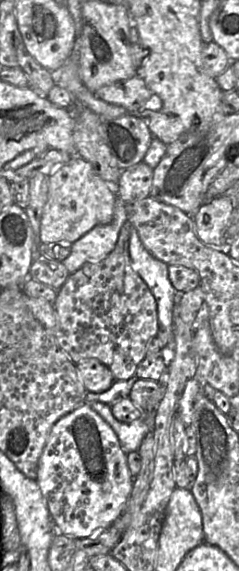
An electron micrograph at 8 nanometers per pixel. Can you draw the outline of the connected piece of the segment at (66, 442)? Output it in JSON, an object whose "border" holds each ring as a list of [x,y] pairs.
{"border":[[[85,402],[72,412],[61,417],[52,427],[47,442],[39,460],[36,482],[47,502],[49,514],[56,530],[75,539],[83,539],[111,526],[126,510],[128,498],[133,488],[133,478],[127,464],[127,453],[122,450],[121,444],[110,425]]]}

